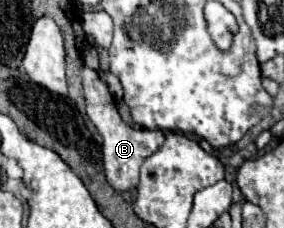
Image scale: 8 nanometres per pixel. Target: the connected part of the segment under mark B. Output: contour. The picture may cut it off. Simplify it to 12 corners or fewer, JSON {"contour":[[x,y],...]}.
{"contour":[[83,69],[87,115],[103,135],[103,167],[117,191],[139,183],[139,167],[163,131],[135,129],[113,95]]}

